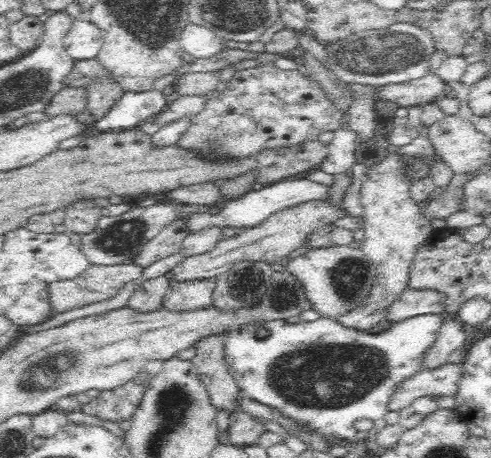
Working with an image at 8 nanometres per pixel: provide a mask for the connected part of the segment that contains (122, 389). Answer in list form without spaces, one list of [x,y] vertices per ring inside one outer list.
[[[138,372],[132,380],[112,390],[101,391],[100,395],[82,406],[83,412],[106,420],[130,420],[136,405],[149,385],[150,375]]]

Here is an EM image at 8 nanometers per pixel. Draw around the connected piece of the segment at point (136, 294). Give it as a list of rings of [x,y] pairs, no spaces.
[[[167,274],[141,282],[133,291],[132,296],[128,298],[125,307],[136,312],[144,312],[144,314],[160,310],[169,284],[170,280],[167,280]]]

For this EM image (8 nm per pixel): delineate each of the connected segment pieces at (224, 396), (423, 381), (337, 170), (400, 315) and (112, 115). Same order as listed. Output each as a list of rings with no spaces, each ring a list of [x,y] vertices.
[[[225,333],[200,338],[200,342],[191,346],[194,356],[189,361],[196,367],[199,379],[210,393],[210,400],[216,410],[228,409],[232,414],[239,407],[237,398],[240,392],[224,360],[226,338]]]
[[[461,363],[443,364],[429,371],[418,371],[399,382],[390,395],[387,412],[398,412],[423,396],[454,396],[461,373]]]
[[[351,128],[333,130],[333,139],[327,144],[328,156],[319,164],[318,169],[324,174],[336,176],[351,170],[351,165],[359,160],[359,137]]]
[[[407,287],[402,296],[388,308],[386,320],[395,323],[421,316],[421,314],[439,314],[445,316],[446,301],[444,295],[436,289],[416,290]]]
[[[150,89],[142,92],[124,91],[102,120],[94,121],[94,132],[123,131],[152,121],[164,112],[170,97],[162,91]]]

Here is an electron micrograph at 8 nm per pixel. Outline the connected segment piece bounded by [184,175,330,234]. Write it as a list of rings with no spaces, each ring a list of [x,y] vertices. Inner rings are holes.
[[[305,175],[297,178],[284,179],[282,181],[266,185],[262,190],[248,192],[242,197],[227,201],[220,205],[220,210],[210,214],[210,212],[192,212],[188,216],[185,215],[184,225],[188,229],[188,233],[197,234],[210,228],[231,228],[235,231],[251,228],[260,225],[264,220],[268,219],[272,214],[301,204],[310,200],[322,200],[328,196],[330,188],[310,182]]]

